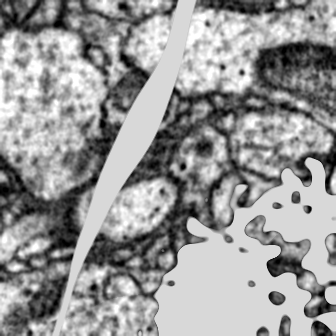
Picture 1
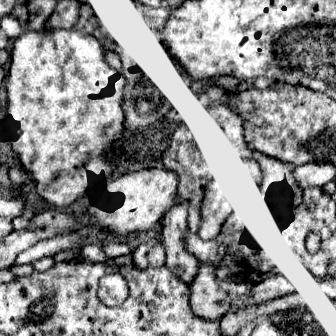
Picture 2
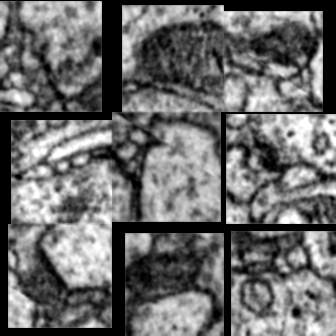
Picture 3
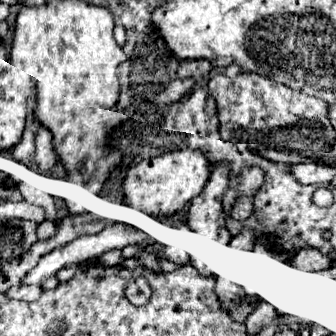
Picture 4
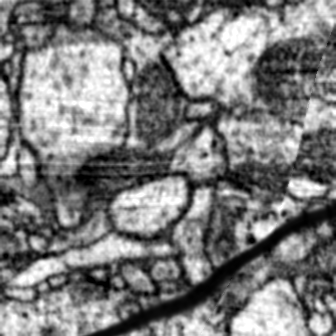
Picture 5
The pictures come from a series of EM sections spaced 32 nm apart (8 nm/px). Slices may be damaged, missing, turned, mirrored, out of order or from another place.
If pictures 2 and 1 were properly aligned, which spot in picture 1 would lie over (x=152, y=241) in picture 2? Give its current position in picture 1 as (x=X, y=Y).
(x=158, y=243)

